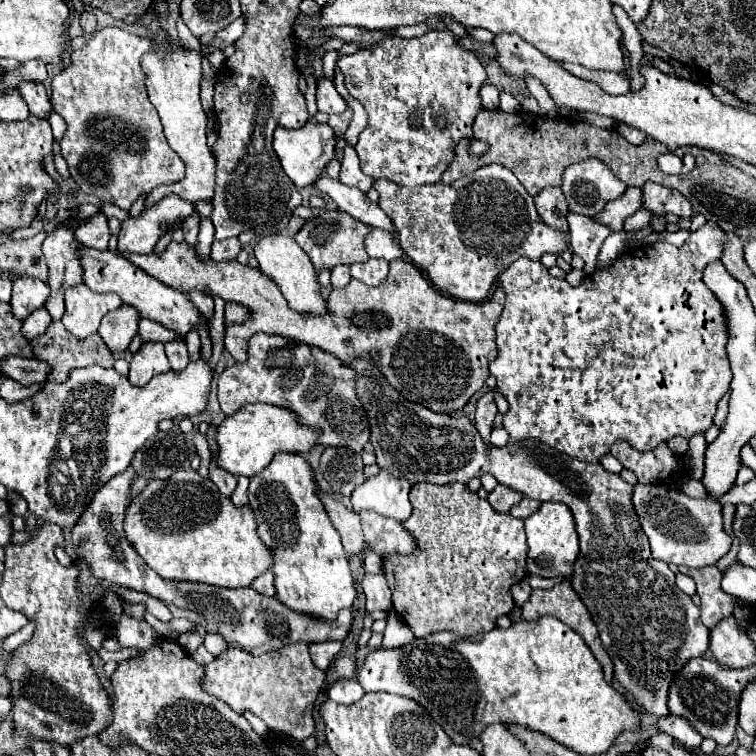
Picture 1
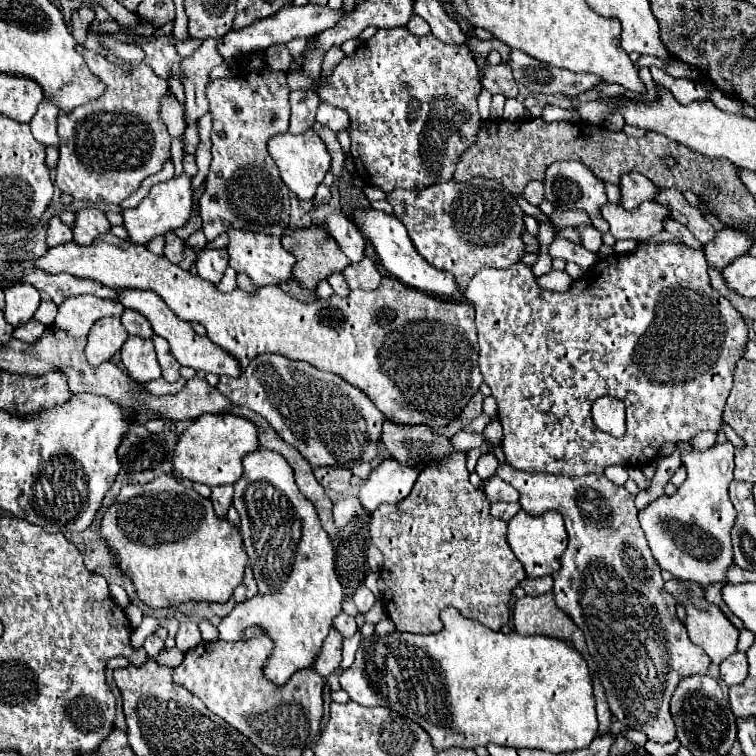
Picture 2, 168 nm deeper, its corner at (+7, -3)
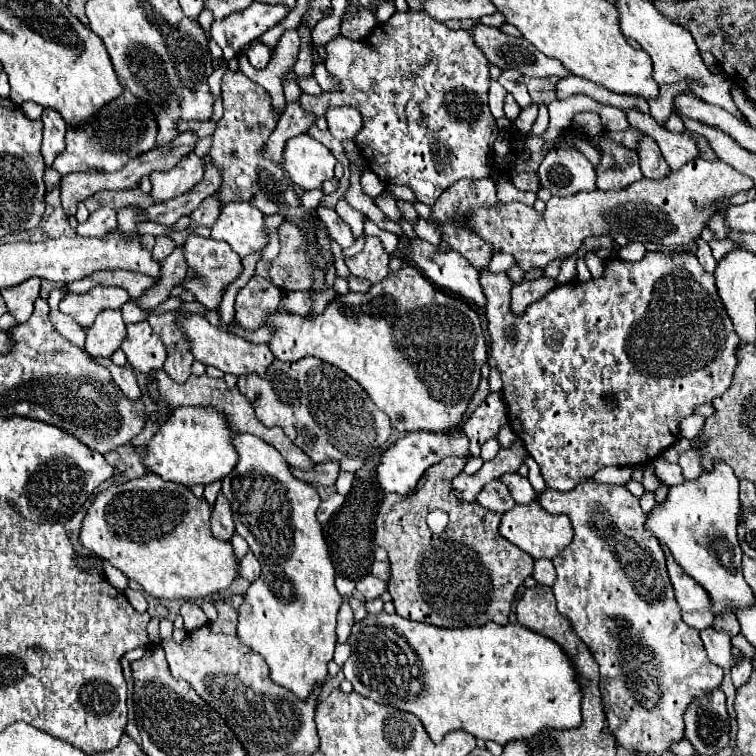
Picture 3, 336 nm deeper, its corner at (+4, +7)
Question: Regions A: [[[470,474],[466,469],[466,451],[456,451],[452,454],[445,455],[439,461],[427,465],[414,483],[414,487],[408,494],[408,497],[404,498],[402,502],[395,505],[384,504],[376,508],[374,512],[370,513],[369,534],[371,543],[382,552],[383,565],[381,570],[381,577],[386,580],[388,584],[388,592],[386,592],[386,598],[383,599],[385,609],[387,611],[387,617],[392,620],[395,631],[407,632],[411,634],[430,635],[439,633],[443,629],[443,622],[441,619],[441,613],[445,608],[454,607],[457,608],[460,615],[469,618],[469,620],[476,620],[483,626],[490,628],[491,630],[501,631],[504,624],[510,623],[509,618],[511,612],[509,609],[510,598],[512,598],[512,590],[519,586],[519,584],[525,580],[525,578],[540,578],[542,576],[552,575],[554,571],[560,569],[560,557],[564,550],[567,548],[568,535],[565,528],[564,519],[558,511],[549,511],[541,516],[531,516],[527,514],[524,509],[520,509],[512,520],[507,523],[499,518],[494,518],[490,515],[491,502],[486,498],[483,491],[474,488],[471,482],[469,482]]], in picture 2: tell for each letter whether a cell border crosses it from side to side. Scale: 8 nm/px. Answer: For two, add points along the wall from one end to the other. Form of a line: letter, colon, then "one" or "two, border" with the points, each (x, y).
A: two, border (507, 523), (505, 540), (527, 576)

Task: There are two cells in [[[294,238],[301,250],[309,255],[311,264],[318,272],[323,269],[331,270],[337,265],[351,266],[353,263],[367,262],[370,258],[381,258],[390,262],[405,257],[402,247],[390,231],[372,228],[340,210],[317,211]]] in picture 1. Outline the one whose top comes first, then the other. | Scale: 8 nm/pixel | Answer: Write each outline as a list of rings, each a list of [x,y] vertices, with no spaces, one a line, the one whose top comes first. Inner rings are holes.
[[[321,209],[311,220],[304,223],[294,238],[301,250],[309,255],[313,267],[320,272],[323,269],[331,270],[337,265],[351,266],[353,263],[367,262],[370,258],[364,247],[364,240],[370,231],[372,231],[371,225],[359,222],[344,211]]]
[[[372,228],[372,231],[368,232],[364,240],[364,247],[366,247],[369,258],[381,258],[390,262],[405,257],[394,234],[378,228]]]

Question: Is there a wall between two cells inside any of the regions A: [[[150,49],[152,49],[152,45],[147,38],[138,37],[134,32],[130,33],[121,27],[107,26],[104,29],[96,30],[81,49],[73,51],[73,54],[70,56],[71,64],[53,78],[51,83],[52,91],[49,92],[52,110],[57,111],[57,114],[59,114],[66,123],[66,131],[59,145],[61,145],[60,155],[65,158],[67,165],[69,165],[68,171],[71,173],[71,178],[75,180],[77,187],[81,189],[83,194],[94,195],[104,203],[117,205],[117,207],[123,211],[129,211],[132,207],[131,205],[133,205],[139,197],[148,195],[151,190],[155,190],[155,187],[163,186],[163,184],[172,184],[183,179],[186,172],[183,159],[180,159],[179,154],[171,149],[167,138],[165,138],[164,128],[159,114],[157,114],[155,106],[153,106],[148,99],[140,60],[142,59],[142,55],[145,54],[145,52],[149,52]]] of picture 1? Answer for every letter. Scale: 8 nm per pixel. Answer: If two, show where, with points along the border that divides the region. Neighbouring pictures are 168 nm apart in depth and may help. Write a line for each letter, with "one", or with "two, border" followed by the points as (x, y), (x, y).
A: one

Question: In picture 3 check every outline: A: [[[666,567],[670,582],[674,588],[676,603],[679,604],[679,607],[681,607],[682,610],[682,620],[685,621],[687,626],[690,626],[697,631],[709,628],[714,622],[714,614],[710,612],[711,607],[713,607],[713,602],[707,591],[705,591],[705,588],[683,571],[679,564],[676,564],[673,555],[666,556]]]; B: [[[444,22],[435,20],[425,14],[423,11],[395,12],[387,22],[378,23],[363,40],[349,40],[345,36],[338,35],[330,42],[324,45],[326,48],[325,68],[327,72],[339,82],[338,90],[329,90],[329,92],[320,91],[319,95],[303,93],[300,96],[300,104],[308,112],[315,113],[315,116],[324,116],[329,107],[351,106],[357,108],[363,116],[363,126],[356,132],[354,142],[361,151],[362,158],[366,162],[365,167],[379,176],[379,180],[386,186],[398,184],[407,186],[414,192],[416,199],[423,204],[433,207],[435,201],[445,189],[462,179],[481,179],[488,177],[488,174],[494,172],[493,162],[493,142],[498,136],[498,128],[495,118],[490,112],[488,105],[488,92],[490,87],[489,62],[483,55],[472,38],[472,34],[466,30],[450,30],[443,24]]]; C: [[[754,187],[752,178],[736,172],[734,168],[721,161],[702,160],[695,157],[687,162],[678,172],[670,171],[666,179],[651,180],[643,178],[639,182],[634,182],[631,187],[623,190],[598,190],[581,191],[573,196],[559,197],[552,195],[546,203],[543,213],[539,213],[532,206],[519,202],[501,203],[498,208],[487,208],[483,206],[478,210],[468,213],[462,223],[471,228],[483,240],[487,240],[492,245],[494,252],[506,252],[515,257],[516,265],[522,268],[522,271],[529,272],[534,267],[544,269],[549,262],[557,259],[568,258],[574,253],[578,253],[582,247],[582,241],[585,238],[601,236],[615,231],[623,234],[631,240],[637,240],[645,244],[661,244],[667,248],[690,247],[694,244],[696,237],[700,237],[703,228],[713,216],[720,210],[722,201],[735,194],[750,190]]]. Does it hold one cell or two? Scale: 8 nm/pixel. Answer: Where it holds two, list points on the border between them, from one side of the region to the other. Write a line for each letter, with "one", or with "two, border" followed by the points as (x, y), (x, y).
A: two, border (682, 611), (696, 611), (709, 611)
B: one
C: one

